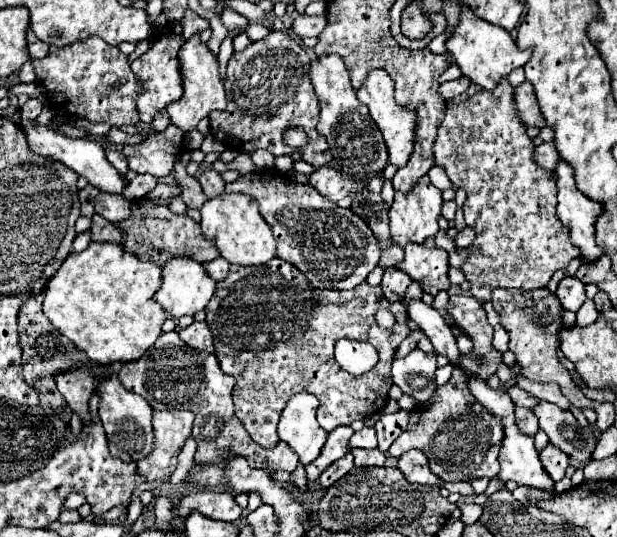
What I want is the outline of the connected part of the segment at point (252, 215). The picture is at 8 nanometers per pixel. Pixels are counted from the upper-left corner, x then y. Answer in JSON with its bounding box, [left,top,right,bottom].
[201,193,275,265]

